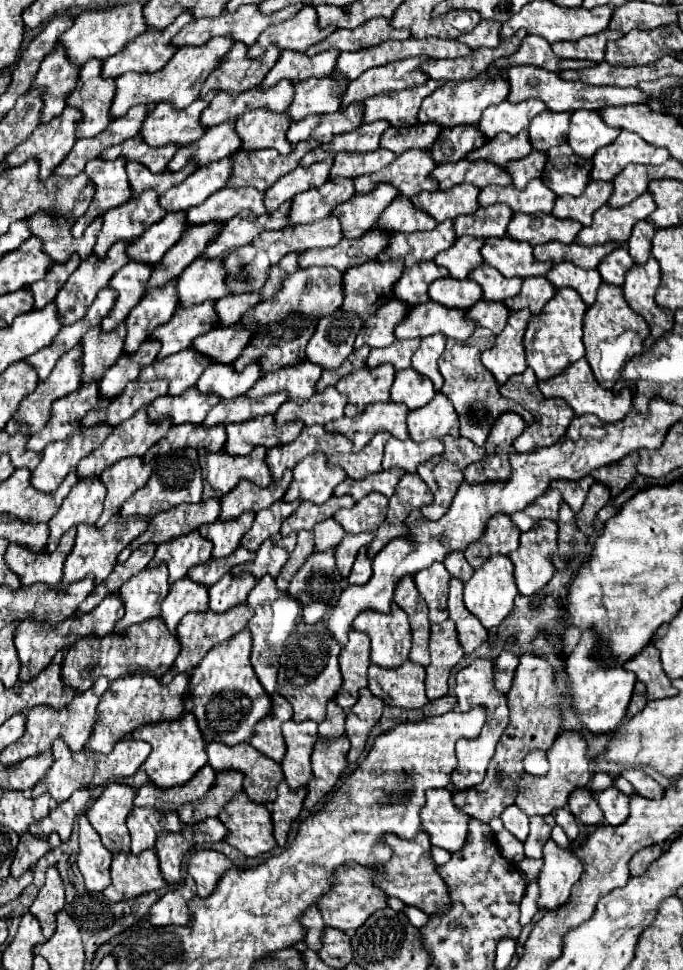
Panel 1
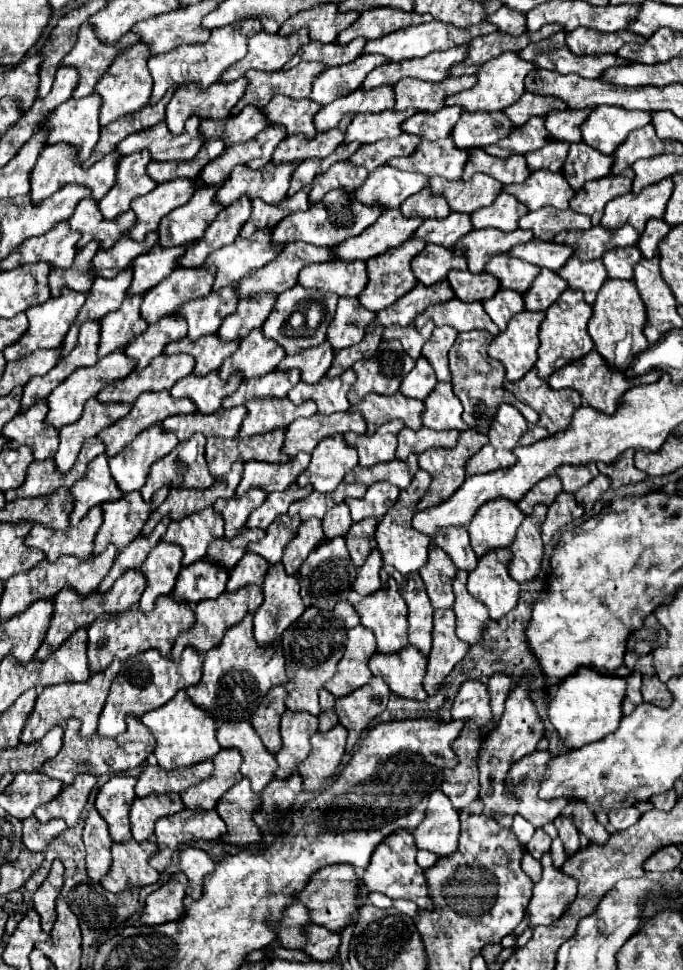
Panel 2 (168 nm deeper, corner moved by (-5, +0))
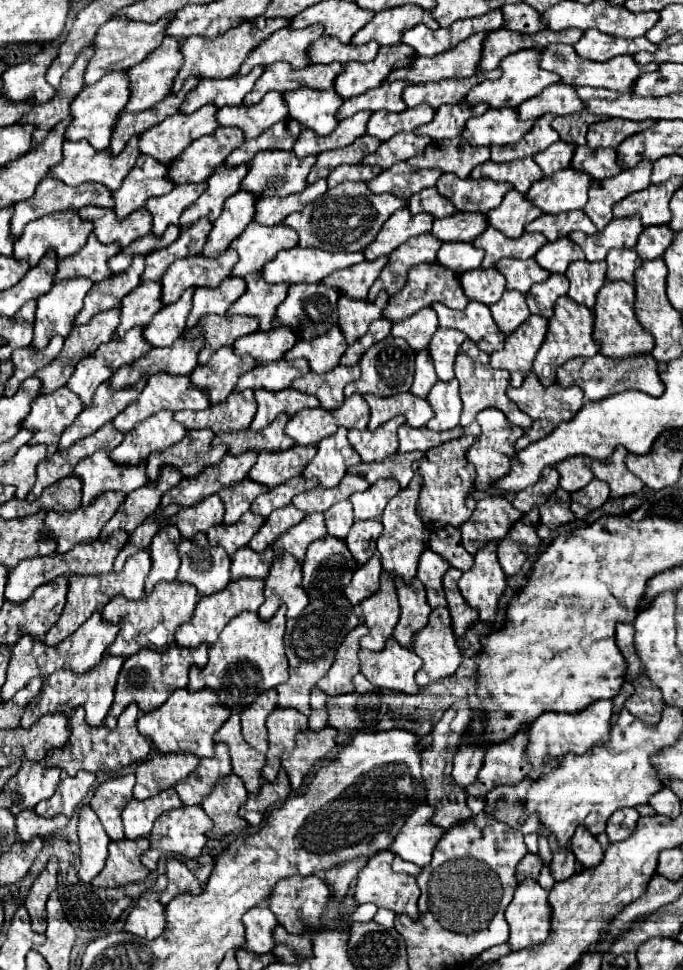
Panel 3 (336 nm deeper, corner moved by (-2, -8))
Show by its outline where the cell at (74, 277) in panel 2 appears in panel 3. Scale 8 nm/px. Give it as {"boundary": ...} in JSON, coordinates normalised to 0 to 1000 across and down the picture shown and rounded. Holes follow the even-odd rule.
{"boundary":[[[136,240],[130,242],[127,251],[104,265],[86,267],[86,277],[81,281],[81,290],[127,286],[133,290],[151,290],[163,286],[160,267],[177,259],[174,251],[148,251]]]}

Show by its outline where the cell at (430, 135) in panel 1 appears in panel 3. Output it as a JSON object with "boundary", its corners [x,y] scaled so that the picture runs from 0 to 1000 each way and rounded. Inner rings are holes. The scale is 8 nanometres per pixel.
{"boundary":[[[675,104],[672,108],[646,108],[640,112],[640,119],[631,127],[622,131],[613,131],[608,137],[613,139],[628,139],[637,145],[654,143],[654,141],[669,141],[681,133],[684,123],[693,121],[693,112]]]}

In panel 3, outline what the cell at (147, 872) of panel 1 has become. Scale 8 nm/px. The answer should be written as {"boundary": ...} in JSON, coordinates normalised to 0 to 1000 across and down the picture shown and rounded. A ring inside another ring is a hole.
{"boundary":[[[177,865],[160,869],[160,884],[154,896],[133,908],[136,914],[177,914],[198,908],[209,908],[218,898],[206,892],[206,873],[195,865]]]}

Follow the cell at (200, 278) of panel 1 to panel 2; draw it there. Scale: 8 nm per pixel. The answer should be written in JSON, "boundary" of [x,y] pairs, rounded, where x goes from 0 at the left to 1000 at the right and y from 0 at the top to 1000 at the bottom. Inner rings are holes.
{"boundary":[[[392,236],[372,240],[372,244],[366,244],[366,246],[346,244],[346,248],[340,253],[316,257],[302,267],[302,273],[299,273],[299,275],[316,277],[310,300],[348,294],[369,279],[375,279],[384,273],[389,273],[392,269],[398,269],[410,257],[413,255],[401,257],[395,253],[395,238]]]}

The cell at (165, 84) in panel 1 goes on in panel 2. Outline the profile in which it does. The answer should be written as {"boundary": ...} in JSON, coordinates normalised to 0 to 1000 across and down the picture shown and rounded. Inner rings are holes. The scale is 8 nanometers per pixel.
{"boundary":[[[354,22],[354,26],[337,26],[325,30],[313,30],[307,34],[307,40],[296,46],[275,46],[272,51],[255,51],[255,55],[243,55],[237,59],[220,59],[217,61],[217,73],[223,77],[223,96],[214,108],[231,106],[240,96],[249,90],[264,90],[264,88],[278,88],[287,86],[293,92],[305,92],[310,86],[319,84],[319,79],[346,63],[351,63],[360,57],[360,46],[363,40],[381,32],[378,22]]]}

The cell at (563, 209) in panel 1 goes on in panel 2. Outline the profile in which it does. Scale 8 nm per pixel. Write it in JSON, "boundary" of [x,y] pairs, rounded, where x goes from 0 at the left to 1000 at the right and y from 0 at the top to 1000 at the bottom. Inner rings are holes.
{"boundary":[[[917,174],[917,178],[911,180],[887,180],[876,187],[864,187],[837,203],[835,215],[861,222],[867,226],[867,232],[878,232],[884,211],[899,203],[922,199],[925,185],[925,174]]]}

